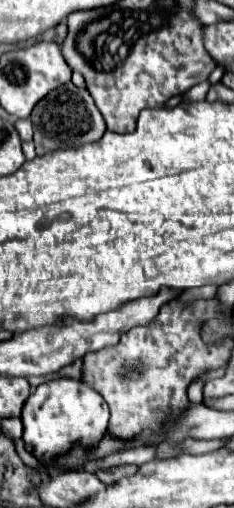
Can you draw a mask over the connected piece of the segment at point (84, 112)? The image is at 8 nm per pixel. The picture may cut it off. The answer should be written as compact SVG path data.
M72 82L52 90L44 100L40 100L40 104L36 104L36 108L32 110L30 120L34 124L34 144L38 156L50 154L60 148L76 148L88 142L96 142L106 132L104 118L98 112L88 90L76 88Z

